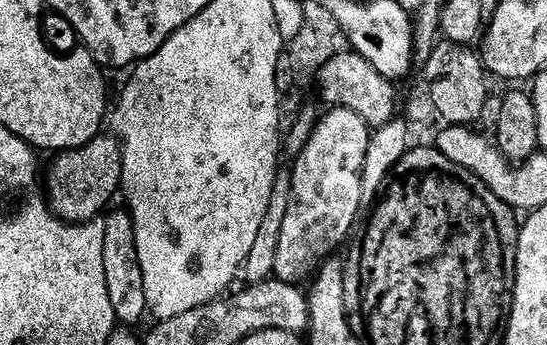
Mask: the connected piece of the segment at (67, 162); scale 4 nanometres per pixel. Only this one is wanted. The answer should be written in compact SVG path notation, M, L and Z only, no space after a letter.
M96 136L79 149L59 152L55 156L58 158L51 163L50 170L47 173L45 170L44 185L46 181L47 193L45 196L48 198L50 208L61 221L71 223L91 221L107 208L105 205L114 196L119 196L122 184L122 146L117 136L106 136Z

